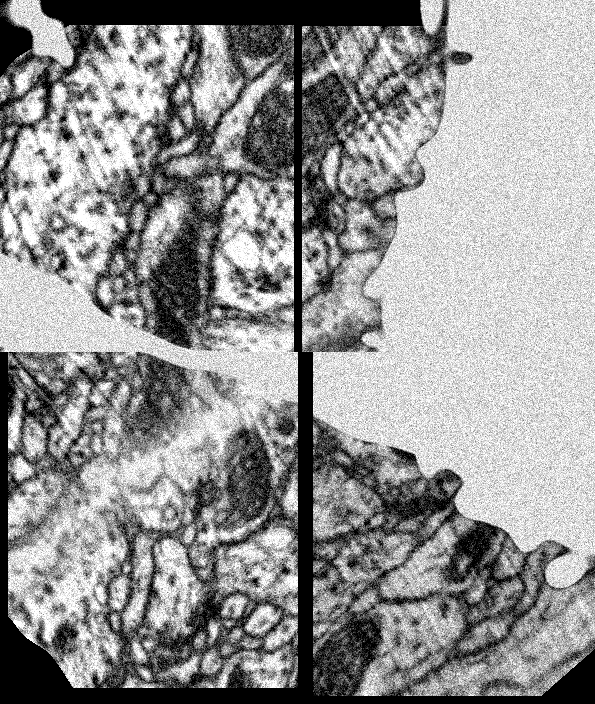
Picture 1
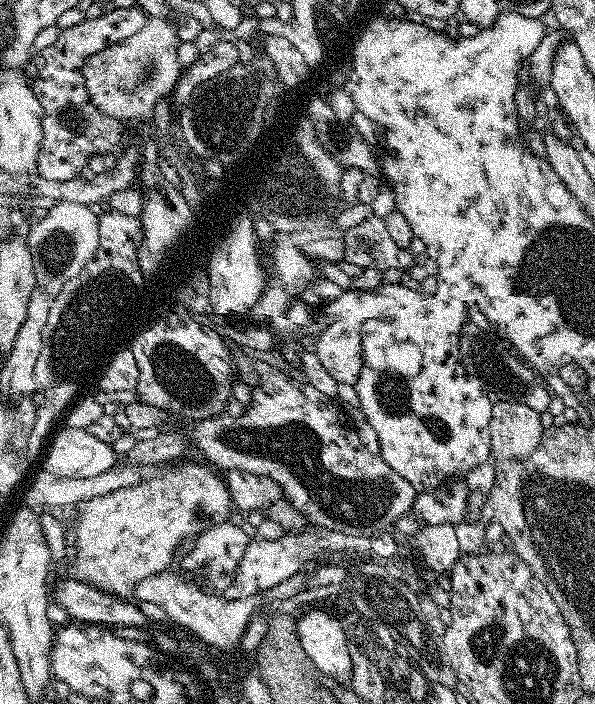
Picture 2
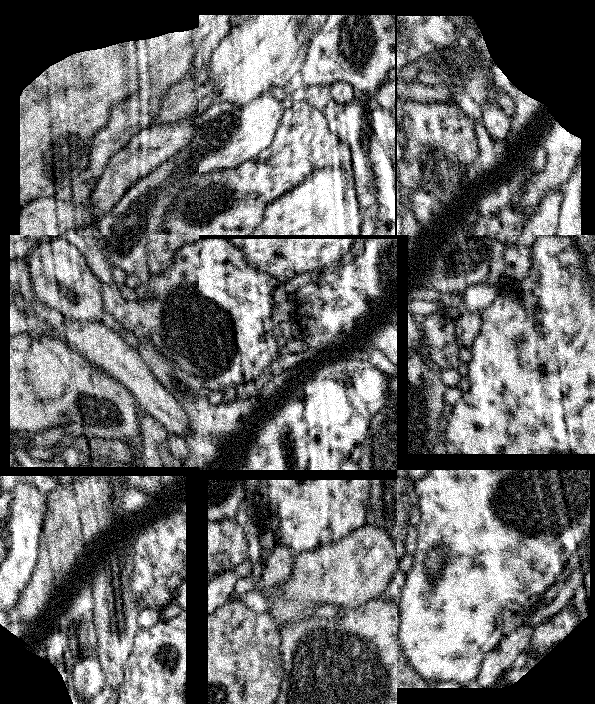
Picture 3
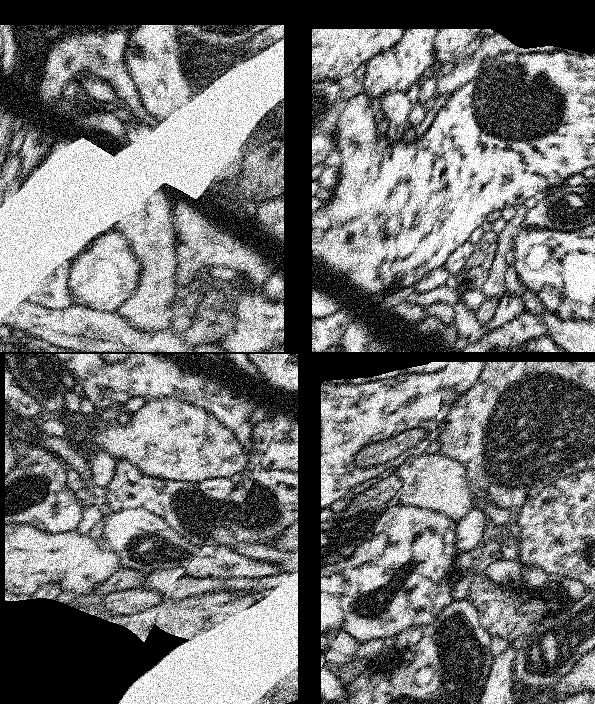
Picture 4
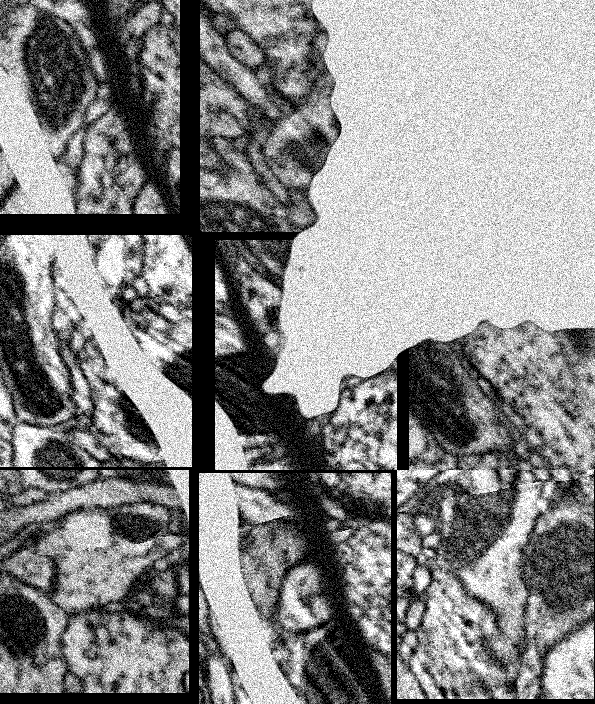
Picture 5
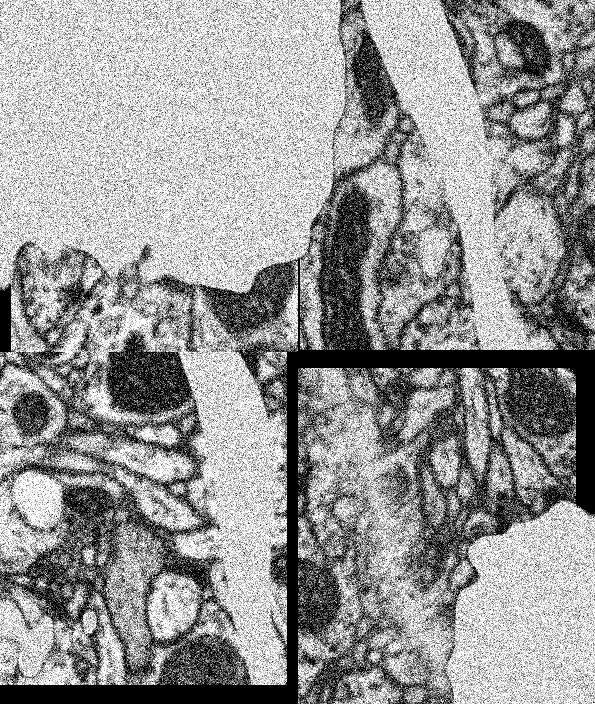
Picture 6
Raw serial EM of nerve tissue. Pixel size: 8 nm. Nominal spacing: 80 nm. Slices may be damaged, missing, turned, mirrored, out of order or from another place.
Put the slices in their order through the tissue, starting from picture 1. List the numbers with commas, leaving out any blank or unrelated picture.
1, 5, 6, 3, 4, 2

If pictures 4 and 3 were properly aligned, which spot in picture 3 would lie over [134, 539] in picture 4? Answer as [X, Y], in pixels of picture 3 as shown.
[247, 116]

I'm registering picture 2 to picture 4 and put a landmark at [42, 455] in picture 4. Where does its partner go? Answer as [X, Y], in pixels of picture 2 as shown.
[128, 125]

